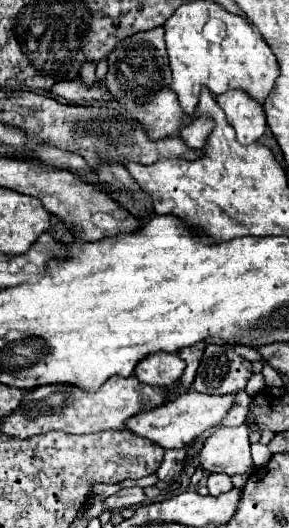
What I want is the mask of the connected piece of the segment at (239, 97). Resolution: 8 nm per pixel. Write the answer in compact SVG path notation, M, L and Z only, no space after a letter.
M231 90L219 94L215 100L227 112L227 122L235 128L241 144L253 144L263 136L267 128L265 112L247 92Z

